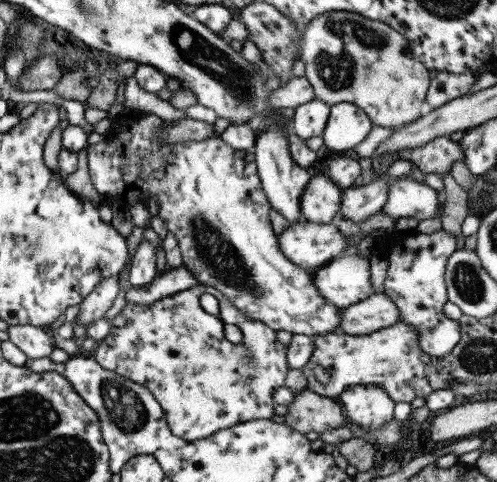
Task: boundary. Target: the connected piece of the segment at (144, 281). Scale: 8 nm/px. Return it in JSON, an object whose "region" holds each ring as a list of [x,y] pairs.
{"region":[[[142,238],[141,242],[132,258],[128,275],[128,286],[131,288],[146,288],[158,273],[154,246],[146,238]]]}

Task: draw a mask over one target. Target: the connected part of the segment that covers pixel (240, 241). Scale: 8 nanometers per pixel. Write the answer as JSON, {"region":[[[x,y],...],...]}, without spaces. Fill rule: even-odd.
{"region":[[[140,113],[138,117],[113,119],[115,128],[107,133],[108,137],[88,146],[90,180],[103,199],[110,205],[126,206],[126,210],[138,202],[156,203],[156,217],[178,240],[183,266],[194,274],[200,285],[220,290],[248,318],[263,322],[272,330],[306,336],[338,330],[342,309],[320,296],[312,271],[290,262],[280,251],[277,235],[270,223],[270,202],[261,185],[253,149],[236,150],[220,137],[158,143],[158,128],[164,128],[167,122],[152,113]]]}

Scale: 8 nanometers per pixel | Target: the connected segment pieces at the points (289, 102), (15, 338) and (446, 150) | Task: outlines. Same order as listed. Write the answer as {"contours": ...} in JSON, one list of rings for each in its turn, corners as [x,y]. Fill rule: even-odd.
{"contours":[[[[294,77],[284,85],[273,90],[267,98],[267,104],[272,109],[296,109],[306,102],[315,100],[314,89],[310,81],[304,77]]],[[[10,325],[8,327],[8,340],[33,359],[50,356],[55,348],[55,339],[48,336],[40,327],[29,325]]],[[[438,136],[428,143],[412,149],[400,149],[399,158],[410,160],[423,173],[444,174],[452,169],[456,160],[464,160],[460,142],[448,136]]]]}

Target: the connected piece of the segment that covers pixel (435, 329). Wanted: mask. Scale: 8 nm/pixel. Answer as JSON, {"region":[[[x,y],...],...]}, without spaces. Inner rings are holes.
{"region":[[[393,230],[375,239],[378,240],[375,256],[386,258],[390,264],[382,292],[398,306],[398,321],[410,324],[418,332],[420,346],[426,354],[436,358],[448,356],[462,338],[460,323],[448,318],[442,309],[448,302],[445,268],[450,255],[457,250],[456,237],[444,230],[431,234],[410,231],[401,240]]]}

